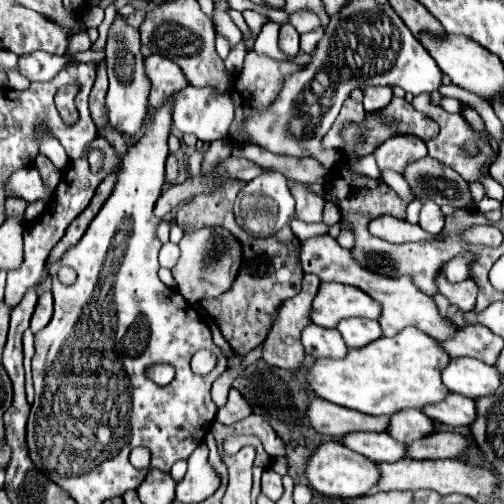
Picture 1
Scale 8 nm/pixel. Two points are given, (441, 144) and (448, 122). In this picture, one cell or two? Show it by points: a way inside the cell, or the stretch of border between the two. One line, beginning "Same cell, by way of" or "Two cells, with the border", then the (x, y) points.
Same cell, by way of (447, 133)

